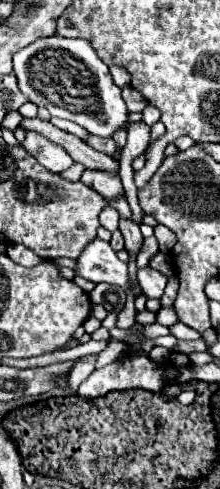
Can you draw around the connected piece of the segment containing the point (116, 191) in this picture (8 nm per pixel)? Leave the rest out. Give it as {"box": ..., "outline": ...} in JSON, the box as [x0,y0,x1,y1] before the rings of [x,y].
{"box":[81,170,123,198],"outline":[[[85,170],[81,176],[81,182],[95,188],[105,198],[113,198],[113,196],[119,196],[123,192],[119,174],[105,172],[105,170]]]}

